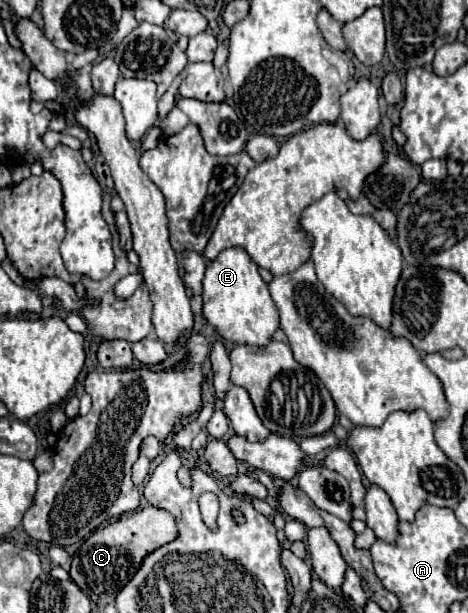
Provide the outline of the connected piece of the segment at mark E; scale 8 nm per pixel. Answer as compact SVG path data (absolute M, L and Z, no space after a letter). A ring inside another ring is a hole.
M238 247L224 249L214 261L208 261L202 281L202 313L206 321L228 341L264 347L278 329L278 311L270 299L268 285L258 275L258 265Z

